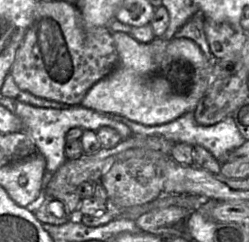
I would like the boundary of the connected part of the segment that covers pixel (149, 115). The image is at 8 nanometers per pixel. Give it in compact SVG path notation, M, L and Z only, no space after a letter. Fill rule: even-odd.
M122 32L112 33L112 37L119 57L118 66L90 88L80 103L83 107L106 115L119 115L146 126L166 124L196 110L209 86L213 62L194 41L186 38L165 40L161 37L154 38L150 43L141 43ZM182 66L189 68L187 76Z

